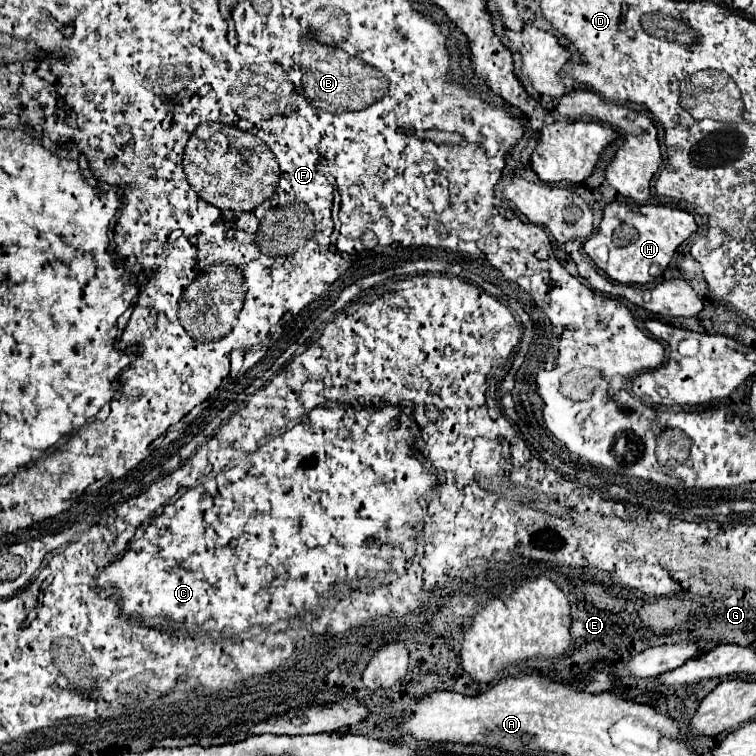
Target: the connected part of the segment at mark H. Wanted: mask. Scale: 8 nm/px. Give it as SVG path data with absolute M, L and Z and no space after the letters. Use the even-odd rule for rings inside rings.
M615 200L603 210L603 220L595 236L585 240L587 256L601 268L609 278L621 284L649 284L653 282L671 262L673 252L685 242L697 224L693 214L654 204L631 206Z

